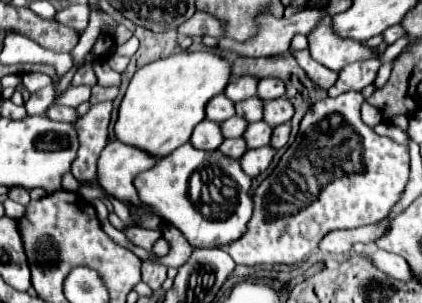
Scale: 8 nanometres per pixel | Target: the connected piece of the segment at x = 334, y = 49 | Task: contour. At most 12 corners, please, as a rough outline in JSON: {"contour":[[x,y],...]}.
{"contour":[[324,18],[308,36],[316,62],[334,72],[346,64],[378,58],[372,46],[342,42]]}

